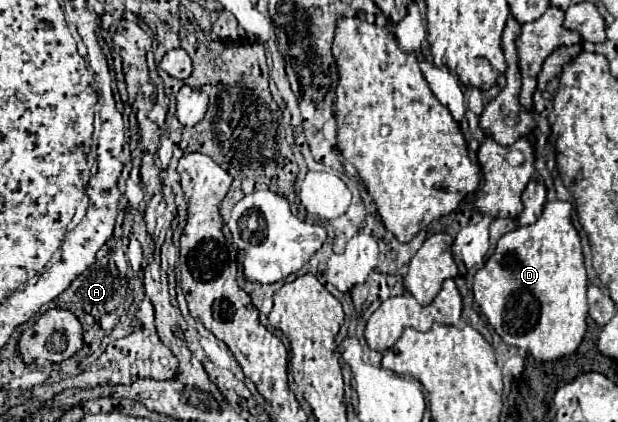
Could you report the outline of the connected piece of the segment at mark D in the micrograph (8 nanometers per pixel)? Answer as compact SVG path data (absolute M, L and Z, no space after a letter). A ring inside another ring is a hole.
M546 201L534 225L500 237L494 253L474 275L474 299L506 345L528 351L538 361L570 355L586 333L586 267L580 235L572 225L572 203Z

